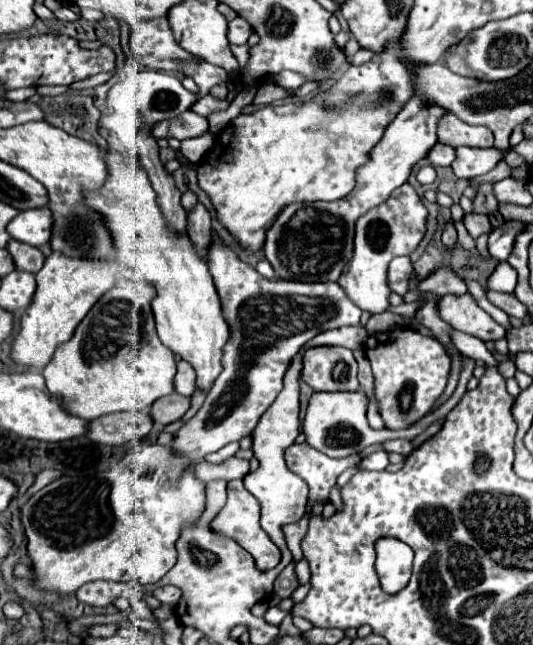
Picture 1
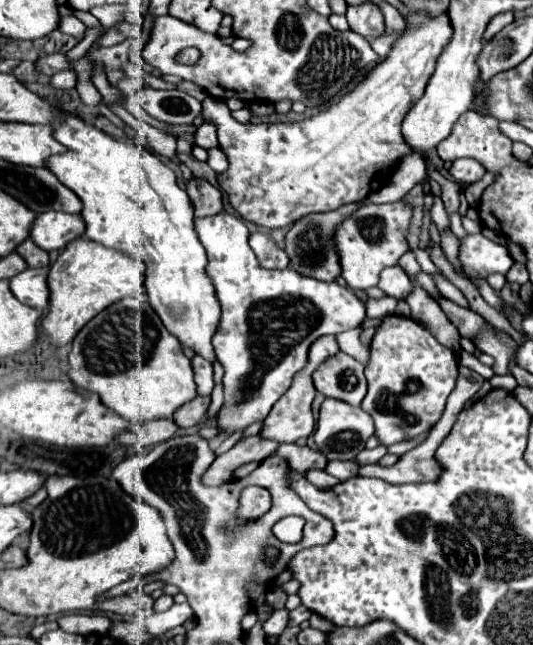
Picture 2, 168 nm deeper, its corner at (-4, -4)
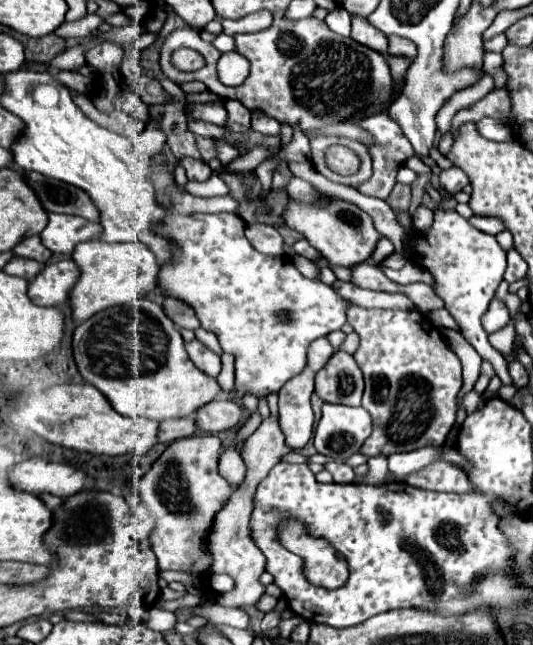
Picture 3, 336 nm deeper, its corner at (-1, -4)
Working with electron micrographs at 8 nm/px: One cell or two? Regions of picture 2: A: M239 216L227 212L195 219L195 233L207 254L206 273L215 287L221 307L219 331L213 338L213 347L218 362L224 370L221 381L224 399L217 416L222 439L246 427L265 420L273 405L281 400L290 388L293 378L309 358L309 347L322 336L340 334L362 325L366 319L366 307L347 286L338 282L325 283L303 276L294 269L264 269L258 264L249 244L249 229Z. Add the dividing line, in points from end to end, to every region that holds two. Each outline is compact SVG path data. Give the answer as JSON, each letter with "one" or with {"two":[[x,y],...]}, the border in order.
{"A":"one"}

